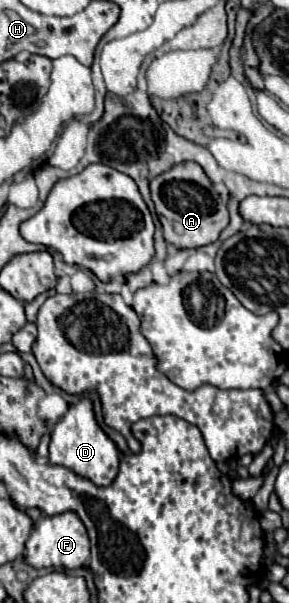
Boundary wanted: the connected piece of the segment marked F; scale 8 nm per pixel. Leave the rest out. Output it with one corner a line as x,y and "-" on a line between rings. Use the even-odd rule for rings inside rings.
63,512
55,516
43,516
33,528
25,544
25,560
33,568
65,568
75,570
85,566
89,560
89,536
85,524
75,512

